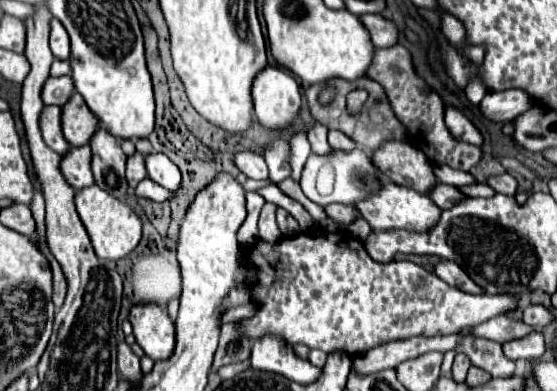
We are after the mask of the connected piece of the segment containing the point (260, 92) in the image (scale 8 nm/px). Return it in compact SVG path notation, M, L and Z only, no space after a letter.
M266 66L254 78L252 100L256 118L266 128L288 128L300 110L300 88L282 66Z

